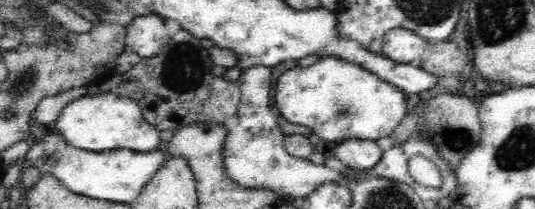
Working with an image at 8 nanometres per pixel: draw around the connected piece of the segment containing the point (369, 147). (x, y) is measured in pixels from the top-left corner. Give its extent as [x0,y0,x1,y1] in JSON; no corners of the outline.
[335,139,383,172]

